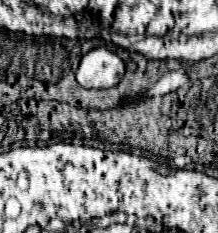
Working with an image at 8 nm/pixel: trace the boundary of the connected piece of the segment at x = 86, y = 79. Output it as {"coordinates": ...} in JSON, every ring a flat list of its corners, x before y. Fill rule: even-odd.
{"coordinates":[[106,47,88,51,76,71,76,81,86,89,110,89,118,85,122,77,124,61]]}

